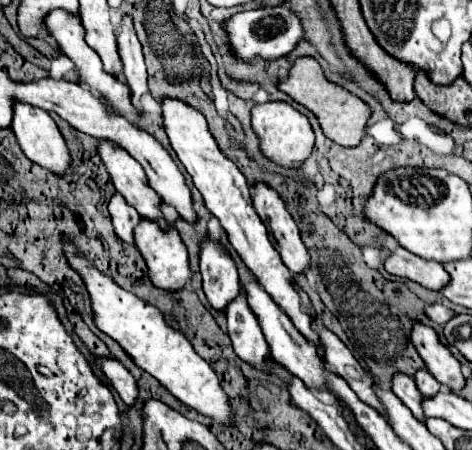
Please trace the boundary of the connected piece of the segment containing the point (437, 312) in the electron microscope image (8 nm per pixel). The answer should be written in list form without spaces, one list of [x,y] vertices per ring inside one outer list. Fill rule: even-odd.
[[[432,304],[432,306],[428,306],[424,312],[428,314],[430,320],[434,320],[434,322],[438,322],[438,324],[446,324],[452,316],[456,316],[454,310],[450,310],[450,308],[442,306],[442,304]]]

